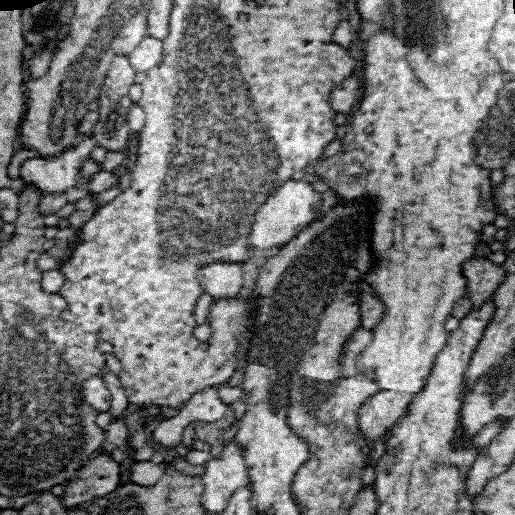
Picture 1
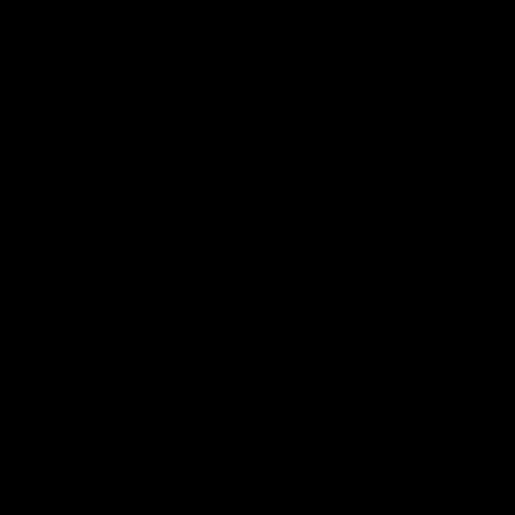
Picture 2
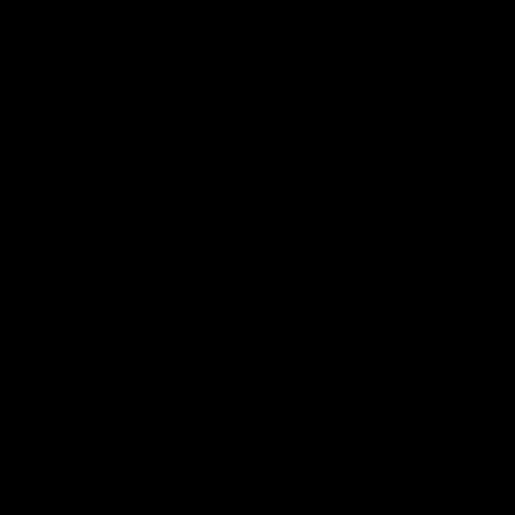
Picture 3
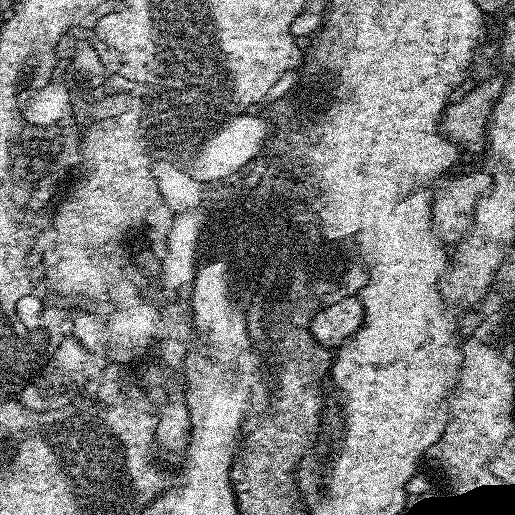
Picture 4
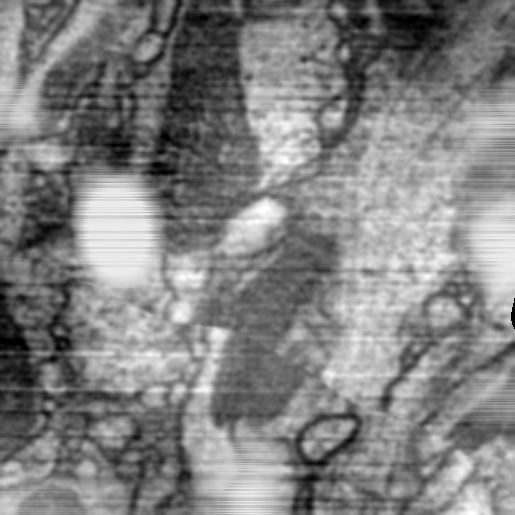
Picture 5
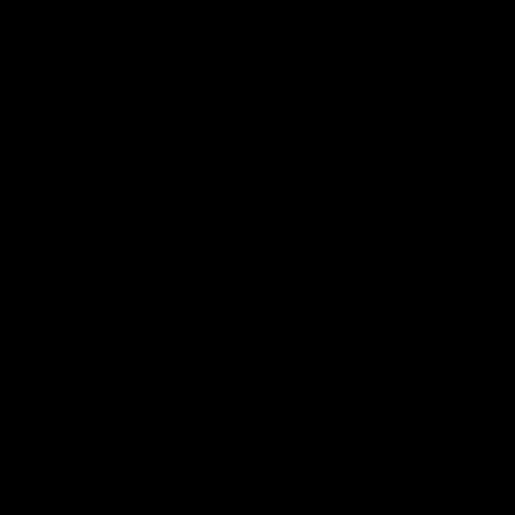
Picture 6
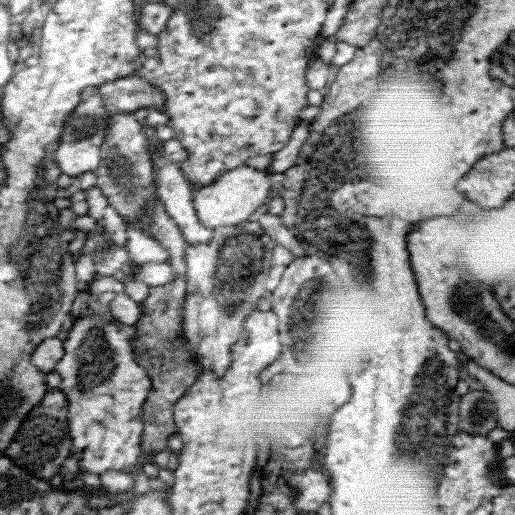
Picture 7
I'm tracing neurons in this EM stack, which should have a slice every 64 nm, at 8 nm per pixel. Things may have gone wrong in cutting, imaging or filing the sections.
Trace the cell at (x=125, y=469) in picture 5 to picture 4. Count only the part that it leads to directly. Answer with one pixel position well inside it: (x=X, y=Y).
(x=156, y=398)

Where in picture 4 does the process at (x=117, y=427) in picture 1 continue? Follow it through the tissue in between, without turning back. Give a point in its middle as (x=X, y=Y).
(x=95, y=366)

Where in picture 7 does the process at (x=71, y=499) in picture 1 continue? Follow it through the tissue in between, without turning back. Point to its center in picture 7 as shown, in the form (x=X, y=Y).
(x=43, y=445)

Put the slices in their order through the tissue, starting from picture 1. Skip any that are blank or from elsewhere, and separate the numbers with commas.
1, 5, 4, 7

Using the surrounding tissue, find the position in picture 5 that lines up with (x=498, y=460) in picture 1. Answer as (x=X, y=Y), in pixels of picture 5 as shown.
(x=433, y=501)

